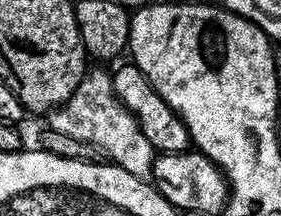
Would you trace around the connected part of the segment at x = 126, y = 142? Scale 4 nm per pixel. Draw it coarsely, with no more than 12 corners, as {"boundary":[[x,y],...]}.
{"boundary":[[94,68],[49,114],[50,129],[95,145],[150,181],[156,151]]}

